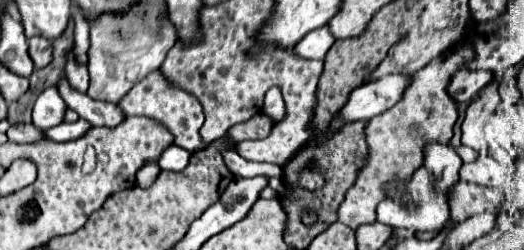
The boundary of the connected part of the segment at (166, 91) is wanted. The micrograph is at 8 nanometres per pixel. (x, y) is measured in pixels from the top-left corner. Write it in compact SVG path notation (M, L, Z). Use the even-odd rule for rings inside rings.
M159 70L151 72L145 80L141 80L137 86L131 88L129 94L123 96L123 100L119 102L119 106L123 108L123 112L127 116L147 116L153 120L159 120L161 124L165 124L169 128L169 132L175 136L175 144L193 152L199 152L201 148L207 148L207 144L201 140L199 136L199 128L203 126L203 110L199 100L195 100L189 92L173 88Z

